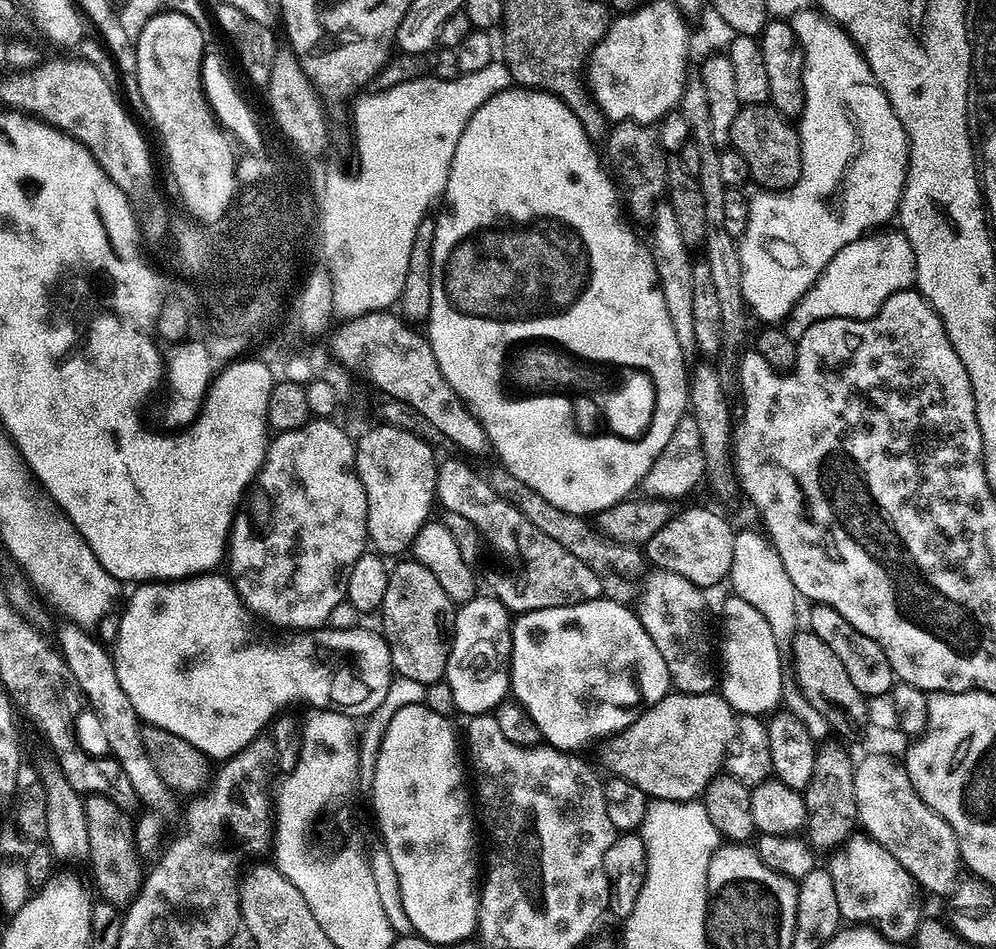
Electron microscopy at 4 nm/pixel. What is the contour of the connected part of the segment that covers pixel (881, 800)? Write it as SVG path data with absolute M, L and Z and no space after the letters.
M872 752L869 756L858 760L854 768L854 798L859 827L886 850L890 850L890 854L894 854L894 858L902 862L902 866L914 877L925 893L951 893L958 880L956 871L961 871L962 868L960 843L954 830L950 830L950 826L944 819L934 814L934 810L930 810L930 806L926 806L922 798L918 798L908 777L908 771L897 757L895 760L894 757L887 756L884 752Z

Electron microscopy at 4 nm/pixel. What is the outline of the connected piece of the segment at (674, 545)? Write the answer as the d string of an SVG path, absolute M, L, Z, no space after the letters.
M688 508L685 512L677 511L650 538L646 545L646 560L649 565L682 574L694 586L709 590L719 580L728 580L728 572L734 562L734 538L736 532L716 512L708 508Z

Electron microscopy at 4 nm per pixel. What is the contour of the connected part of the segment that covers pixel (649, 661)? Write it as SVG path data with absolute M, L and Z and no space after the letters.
M601 598L570 606L521 612L515 617L510 692L538 726L545 745L559 748L561 752L575 753L580 750L576 748L591 740L599 741L630 726L630 722L637 720L645 708L657 704L669 691L666 658L658 654L654 638L646 634L642 622L627 603Z

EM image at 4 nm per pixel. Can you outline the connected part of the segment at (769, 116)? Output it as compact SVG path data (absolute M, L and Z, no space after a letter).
M771 103L745 104L740 113L734 118L729 136L731 147L742 158L746 158L749 177L760 183L759 187L764 190L783 190L792 188L798 182L802 168L802 150L800 149L800 133L797 125L787 116L783 116Z

